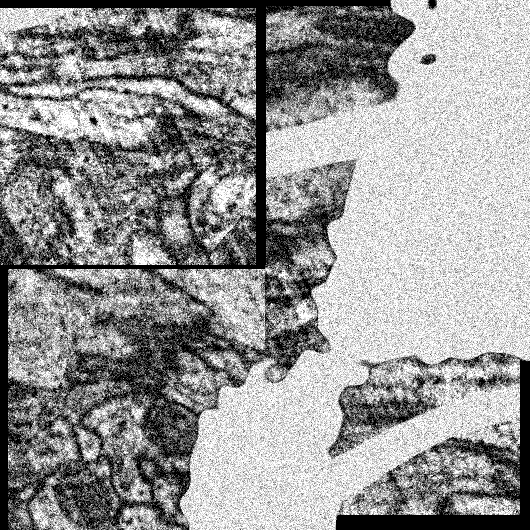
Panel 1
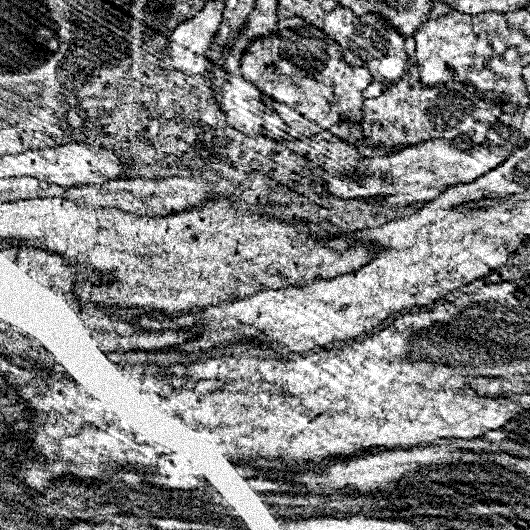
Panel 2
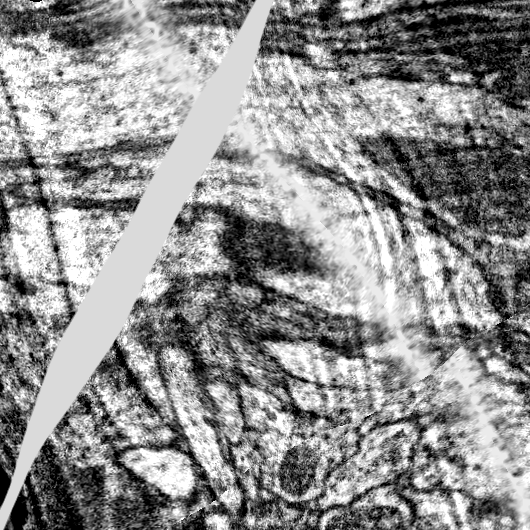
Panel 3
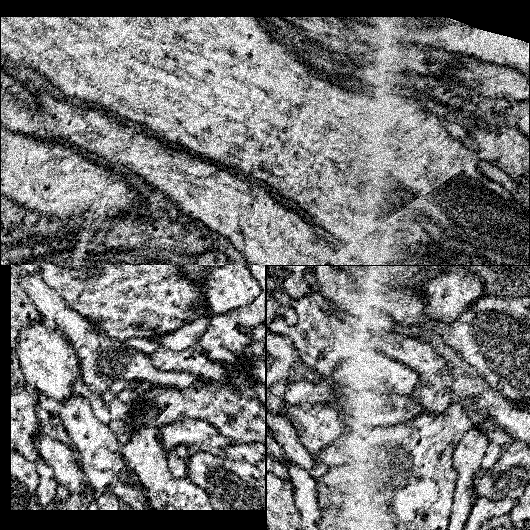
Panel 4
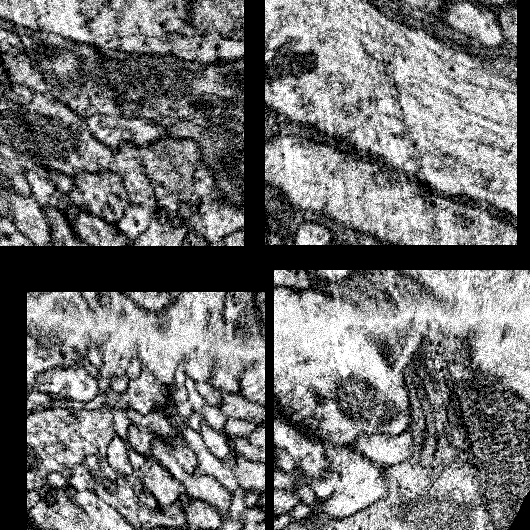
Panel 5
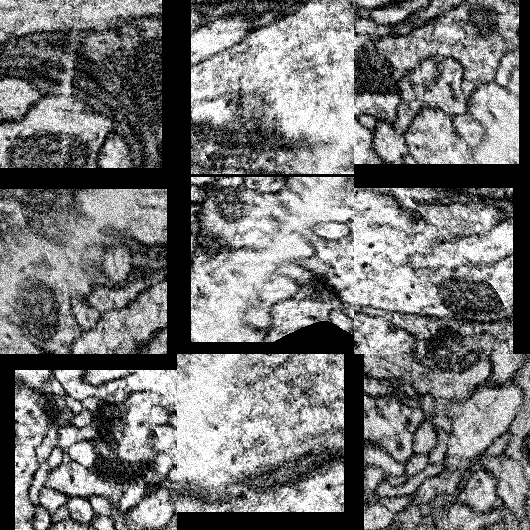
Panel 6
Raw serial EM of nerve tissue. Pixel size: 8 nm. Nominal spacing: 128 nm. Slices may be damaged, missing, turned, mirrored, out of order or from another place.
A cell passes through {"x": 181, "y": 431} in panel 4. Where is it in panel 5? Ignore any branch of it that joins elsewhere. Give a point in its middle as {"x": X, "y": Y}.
{"x": 156, "y": 479}

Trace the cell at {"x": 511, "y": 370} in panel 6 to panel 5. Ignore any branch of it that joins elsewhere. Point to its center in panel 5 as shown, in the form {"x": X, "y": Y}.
{"x": 386, "y": 451}

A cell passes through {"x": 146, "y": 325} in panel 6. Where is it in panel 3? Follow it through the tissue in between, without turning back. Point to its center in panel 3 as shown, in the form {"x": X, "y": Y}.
{"x": 315, "y": 362}

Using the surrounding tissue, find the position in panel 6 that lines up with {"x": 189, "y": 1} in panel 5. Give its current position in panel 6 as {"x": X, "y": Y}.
{"x": 404, "y": 246}

